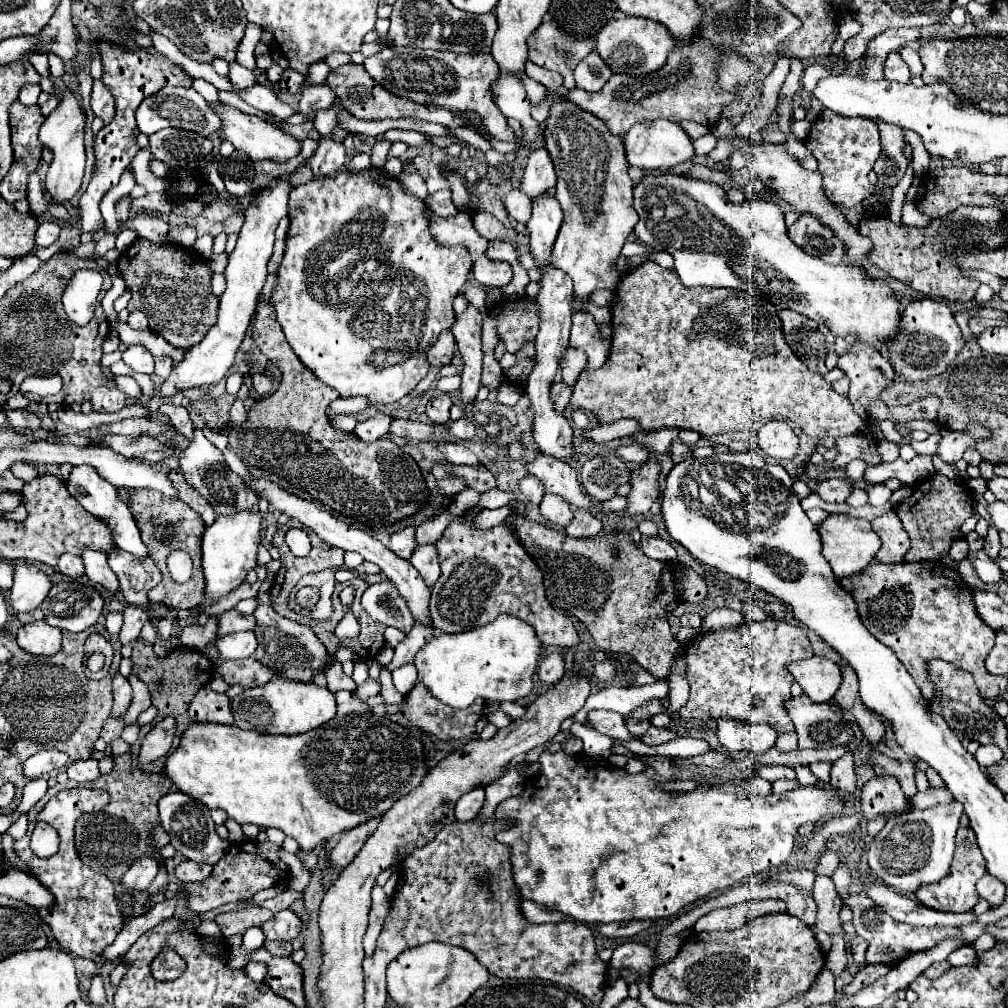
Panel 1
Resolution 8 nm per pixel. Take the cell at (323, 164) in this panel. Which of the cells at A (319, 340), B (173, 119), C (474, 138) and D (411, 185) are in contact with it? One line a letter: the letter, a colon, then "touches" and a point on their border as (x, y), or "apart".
A: touches (329, 173)
B: apart
C: apart
D: apart

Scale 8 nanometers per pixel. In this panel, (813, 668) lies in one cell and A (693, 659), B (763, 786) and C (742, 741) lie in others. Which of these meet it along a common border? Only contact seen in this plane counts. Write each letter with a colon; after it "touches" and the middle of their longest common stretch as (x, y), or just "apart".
A: touches (795, 661)
B: apart
C: apart

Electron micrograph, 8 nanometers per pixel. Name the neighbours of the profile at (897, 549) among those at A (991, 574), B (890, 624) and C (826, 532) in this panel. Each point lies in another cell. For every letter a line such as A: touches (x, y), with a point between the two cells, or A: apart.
A: apart
B: touches (891, 562)
C: touches (877, 536)

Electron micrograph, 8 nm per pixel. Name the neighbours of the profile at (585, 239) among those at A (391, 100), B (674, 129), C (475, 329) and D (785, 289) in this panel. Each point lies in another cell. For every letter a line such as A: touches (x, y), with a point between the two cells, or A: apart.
A: apart
B: touches (624, 152)
C: apart
D: touches (634, 208)

